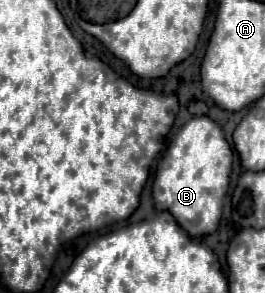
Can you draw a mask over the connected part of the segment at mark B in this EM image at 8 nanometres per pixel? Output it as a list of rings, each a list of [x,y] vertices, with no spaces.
[[[207,116],[189,120],[171,140],[157,164],[153,182],[153,202],[157,210],[169,210],[191,238],[203,238],[217,230],[223,196],[229,188],[233,152],[221,128]]]

